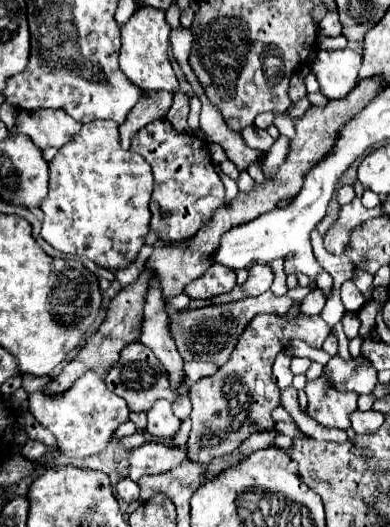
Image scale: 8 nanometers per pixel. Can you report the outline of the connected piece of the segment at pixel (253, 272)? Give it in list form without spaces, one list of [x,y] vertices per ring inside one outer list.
[[[254,264],[252,268],[248,268],[248,280],[244,284],[238,284],[244,292],[244,296],[258,296],[262,292],[266,292],[272,284],[272,270],[270,266],[262,266],[262,264]]]

